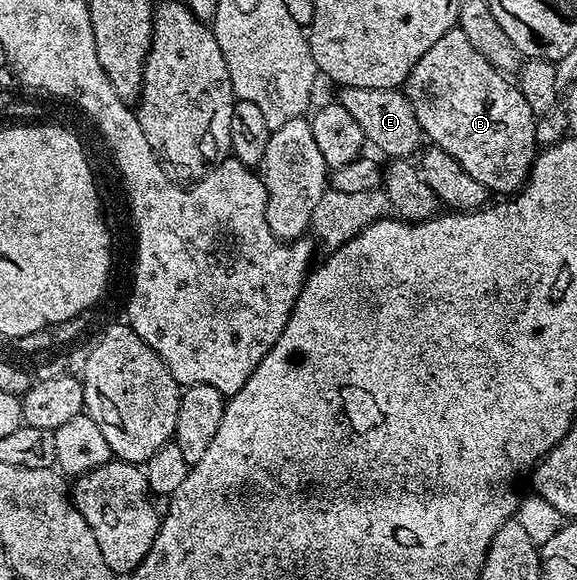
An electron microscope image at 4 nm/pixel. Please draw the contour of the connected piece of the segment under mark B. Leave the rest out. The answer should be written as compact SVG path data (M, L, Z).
M459 28L449 30L443 36L439 36L439 40L435 40L435 44L431 44L431 48L427 48L427 52L423 52L423 56L419 56L419 64L415 64L415 68L411 68L409 78L406 80L403 93L409 97L410 102L415 108L415 116L421 125L421 133L432 145L443 148L452 158L459 160L459 164L463 164L463 168L472 178L479 180L479 184L483 184L486 191L497 193L497 196L509 196L521 189L529 178L529 169L533 167L533 160L539 153L539 145L536 142L536 122L537 118L531 112L531 107L527 105L527 100L523 100L523 92L515 85L506 75L500 74L491 64L487 64L487 60L483 60L483 56L479 52L475 52L475 48L471 45L467 36L463 36L463 32Z

